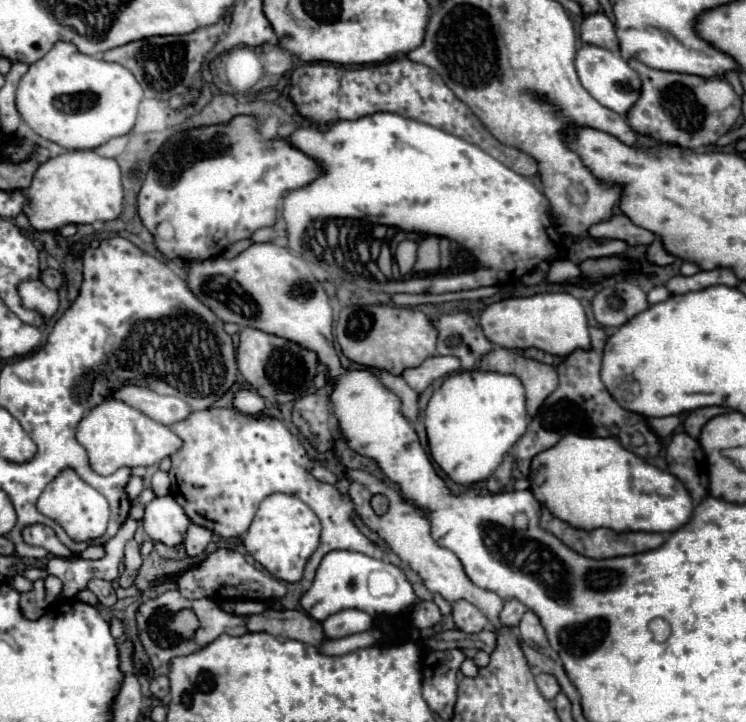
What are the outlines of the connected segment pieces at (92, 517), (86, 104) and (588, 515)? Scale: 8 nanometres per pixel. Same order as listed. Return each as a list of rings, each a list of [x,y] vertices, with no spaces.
[[[72,470],[62,472],[52,484],[48,484],[48,488],[42,492],[42,496],[38,500],[38,510],[44,516],[58,522],[66,530],[66,534],[76,542],[94,540],[94,538],[102,536],[106,530],[106,524],[108,524],[106,498],[100,492],[96,492],[92,486],[82,482],[76,476],[76,472],[72,472]]]
[[[56,42],[52,50],[30,64],[16,90],[16,108],[22,120],[44,140],[56,142],[66,150],[94,150],[116,136],[124,136],[136,122],[138,104],[142,102],[142,88],[124,66],[116,62],[104,62],[94,56],[80,54],[70,42]]]
[[[570,432],[570,436],[566,434],[558,444],[532,458],[528,480],[534,498],[542,506],[546,506],[552,516],[580,530],[612,528],[616,532],[622,532],[626,528],[626,530],[640,530],[640,532],[674,532],[688,522],[694,508],[688,490],[680,480],[676,480],[676,476],[648,464],[638,454],[626,450],[616,436],[592,438],[592,436],[580,436],[576,432]]]

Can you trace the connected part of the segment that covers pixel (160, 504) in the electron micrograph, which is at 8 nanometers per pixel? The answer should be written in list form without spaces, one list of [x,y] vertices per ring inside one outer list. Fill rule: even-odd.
[[[158,496],[144,508],[142,526],[154,542],[176,546],[184,540],[190,520],[172,496]]]

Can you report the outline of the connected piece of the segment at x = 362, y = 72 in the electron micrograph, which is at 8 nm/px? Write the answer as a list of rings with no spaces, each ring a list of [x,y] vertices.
[[[406,56],[394,58],[390,62],[362,66],[362,68],[346,68],[336,64],[302,64],[292,72],[290,82],[290,98],[296,110],[310,122],[334,124],[338,120],[356,120],[374,112],[396,112],[400,116],[436,126],[444,132],[450,132],[484,152],[492,158],[500,160],[504,166],[512,168],[516,174],[534,178],[538,176],[538,162],[512,146],[500,144],[480,120],[472,114],[472,110],[460,102],[454,92],[444,84],[440,74],[426,64],[416,64]]]

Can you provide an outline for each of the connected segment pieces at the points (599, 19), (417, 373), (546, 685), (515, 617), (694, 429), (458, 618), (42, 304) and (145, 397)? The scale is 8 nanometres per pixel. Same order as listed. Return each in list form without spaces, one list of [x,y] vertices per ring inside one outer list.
[[[596,12],[596,14],[590,14],[588,18],[584,18],[584,22],[580,24],[580,38],[584,44],[618,50],[618,38],[614,32],[614,24],[602,12]]]
[[[430,356],[416,368],[406,368],[402,378],[420,394],[424,392],[434,380],[444,378],[452,372],[460,370],[460,360],[456,356]]]
[[[538,674],[536,676],[536,686],[546,700],[552,700],[560,692],[560,684],[552,674]]]
[[[508,600],[508,602],[504,602],[504,608],[500,612],[500,622],[508,628],[516,628],[524,612],[526,612],[524,604],[520,604],[518,600]]]
[[[710,406],[710,408],[694,410],[694,412],[690,412],[690,414],[686,416],[686,420],[684,420],[684,430],[686,430],[690,436],[700,438],[700,432],[702,432],[704,424],[706,424],[710,418],[714,418],[714,416],[718,416],[718,414],[724,414],[724,412],[726,412],[726,408],[722,408],[722,406]]]
[[[458,600],[452,606],[452,616],[462,632],[480,632],[488,626],[488,618],[470,602]]]
[[[24,280],[18,284],[18,294],[22,300],[22,306],[28,310],[40,312],[44,322],[48,322],[58,306],[60,306],[60,296],[58,292],[46,288],[40,280]]]
[[[124,384],[124,386],[116,388],[110,394],[110,398],[126,402],[128,406],[144,412],[152,420],[166,424],[166,426],[184,420],[192,412],[188,408],[188,404],[184,404],[176,396],[160,396],[160,394],[152,392],[150,388],[142,388],[142,386],[134,386],[134,384]]]

